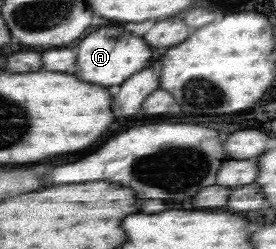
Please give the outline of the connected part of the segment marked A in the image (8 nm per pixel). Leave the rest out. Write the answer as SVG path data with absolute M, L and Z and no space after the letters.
M105 26L93 34L86 34L77 46L77 62L75 62L75 76L83 82L91 82L97 86L119 86L129 76L141 72L151 62L151 48L139 36L125 32L119 26Z

